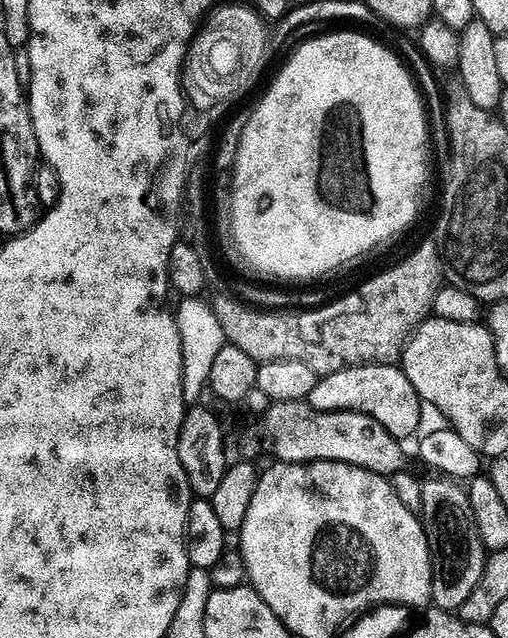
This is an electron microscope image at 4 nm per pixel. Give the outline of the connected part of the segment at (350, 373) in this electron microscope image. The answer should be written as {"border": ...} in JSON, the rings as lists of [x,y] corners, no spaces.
{"border":[[[395,363],[345,365],[333,373],[318,376],[305,401],[318,411],[365,413],[373,417],[377,425],[385,425],[388,433],[400,441],[407,441],[407,438],[411,439],[416,434],[421,402],[413,385],[409,385],[409,377],[405,377],[402,366]]]}

